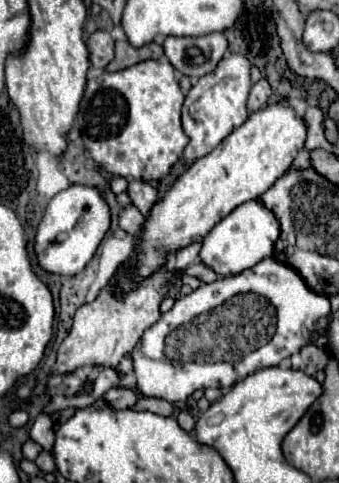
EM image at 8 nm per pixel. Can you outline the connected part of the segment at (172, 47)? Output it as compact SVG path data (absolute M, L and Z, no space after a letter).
M219 32L189 38L189 36L167 36L163 42L165 56L185 76L197 80L219 64L227 52L227 38Z

